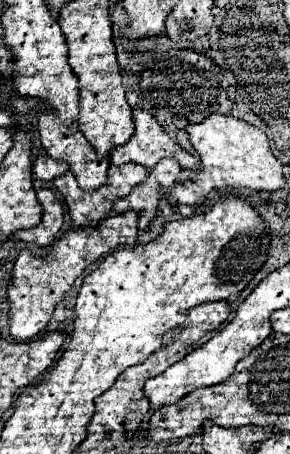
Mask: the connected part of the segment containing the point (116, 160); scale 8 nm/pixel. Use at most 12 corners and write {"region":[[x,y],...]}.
{"region":[[133,111],[135,133],[111,153],[113,165],[153,169],[175,157],[195,169],[197,157],[181,149],[147,111]]}

